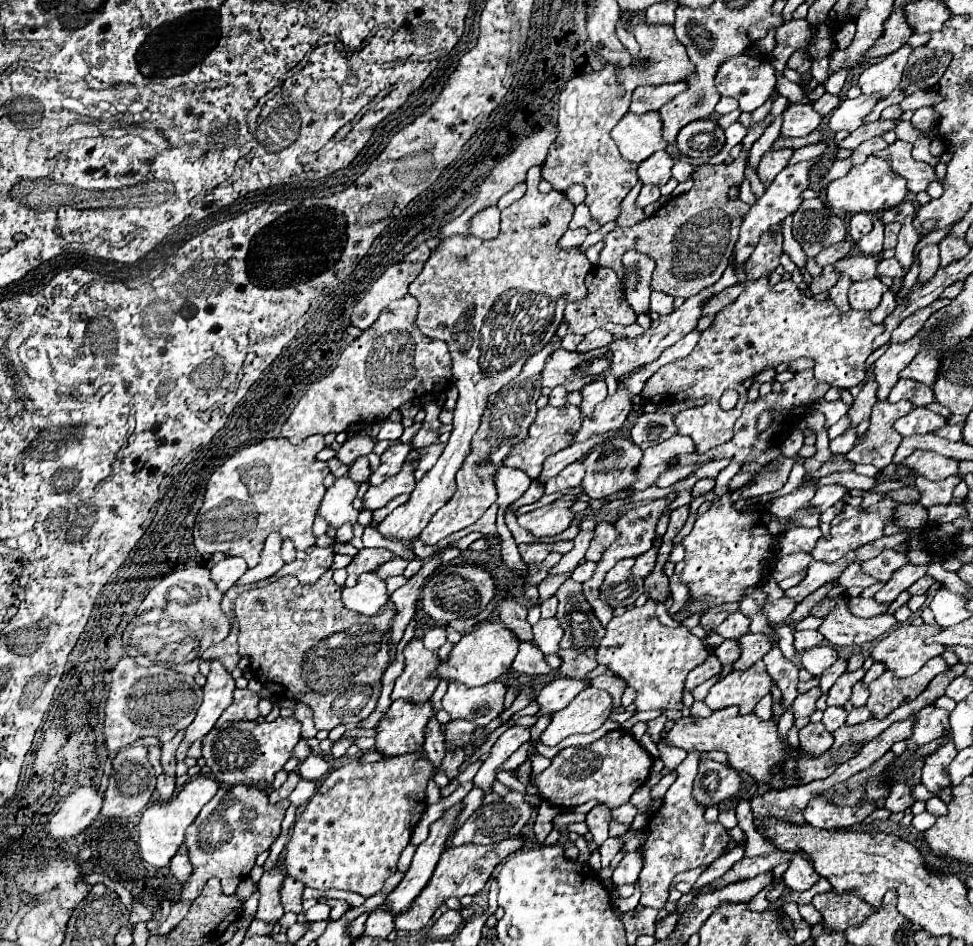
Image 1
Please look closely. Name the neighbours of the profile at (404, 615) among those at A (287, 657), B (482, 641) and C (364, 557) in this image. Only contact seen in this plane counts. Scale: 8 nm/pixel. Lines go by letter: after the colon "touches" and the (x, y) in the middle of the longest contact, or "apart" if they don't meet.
A: touches (390, 630)
B: apart
C: apart

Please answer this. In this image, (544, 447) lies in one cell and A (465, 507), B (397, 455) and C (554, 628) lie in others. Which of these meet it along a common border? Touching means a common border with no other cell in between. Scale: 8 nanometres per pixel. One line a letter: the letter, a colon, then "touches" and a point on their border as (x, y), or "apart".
A: touches (523, 440)
B: apart
C: apart

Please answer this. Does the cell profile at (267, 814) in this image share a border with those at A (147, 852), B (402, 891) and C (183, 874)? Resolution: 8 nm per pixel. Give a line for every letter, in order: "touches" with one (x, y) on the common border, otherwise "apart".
A: touches (198, 813)
B: apart
C: touches (190, 860)

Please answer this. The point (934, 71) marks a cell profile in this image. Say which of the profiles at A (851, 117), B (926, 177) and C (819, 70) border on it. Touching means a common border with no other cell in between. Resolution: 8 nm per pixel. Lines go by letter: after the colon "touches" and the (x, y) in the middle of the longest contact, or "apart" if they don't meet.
A: touches (871, 110)
B: apart
C: apart

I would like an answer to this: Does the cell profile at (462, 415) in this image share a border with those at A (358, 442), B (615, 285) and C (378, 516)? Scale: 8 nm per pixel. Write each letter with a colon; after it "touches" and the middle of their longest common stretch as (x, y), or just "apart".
A: apart
B: touches (581, 298)
C: touches (394, 509)

